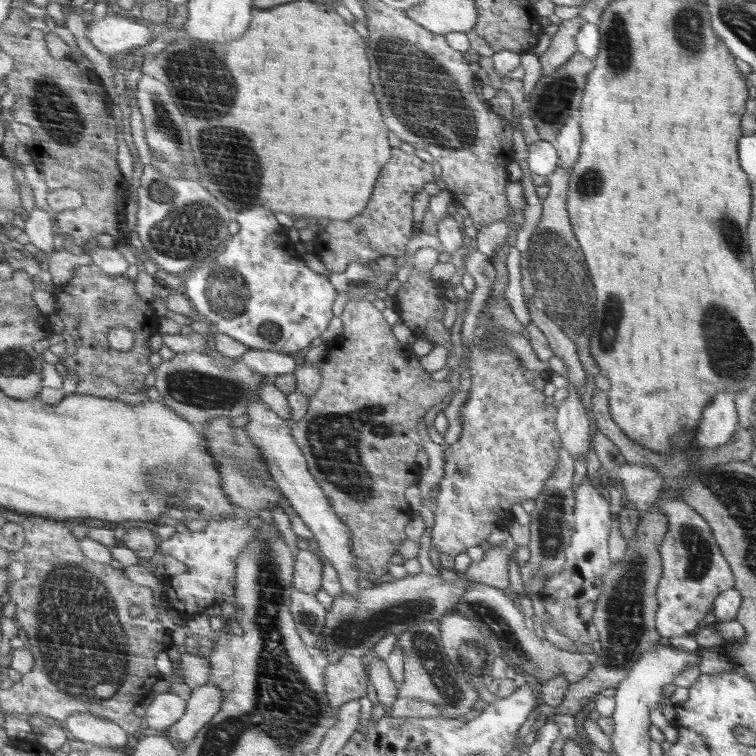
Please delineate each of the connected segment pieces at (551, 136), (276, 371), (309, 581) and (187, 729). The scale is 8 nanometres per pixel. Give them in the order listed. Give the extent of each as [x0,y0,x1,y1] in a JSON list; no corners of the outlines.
[[527,52,595,145],[239,349,298,377],[294,549,324,596],[165,683,222,746]]

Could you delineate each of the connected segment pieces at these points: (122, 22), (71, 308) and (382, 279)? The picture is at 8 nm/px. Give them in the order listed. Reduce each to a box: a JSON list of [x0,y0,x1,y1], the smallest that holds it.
[[86,12,161,56],[53,266,160,399],[329,255,397,301]]

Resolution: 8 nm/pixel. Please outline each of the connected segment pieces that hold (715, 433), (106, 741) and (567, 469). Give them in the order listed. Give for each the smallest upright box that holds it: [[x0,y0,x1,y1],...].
[[696,391,739,448],[64,713,129,749],[515,448,575,600]]

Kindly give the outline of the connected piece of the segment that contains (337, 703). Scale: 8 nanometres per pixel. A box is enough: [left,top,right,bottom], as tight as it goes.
[324,655,369,710]

